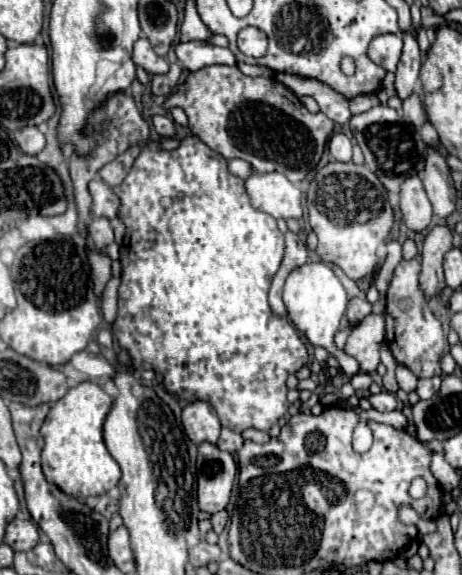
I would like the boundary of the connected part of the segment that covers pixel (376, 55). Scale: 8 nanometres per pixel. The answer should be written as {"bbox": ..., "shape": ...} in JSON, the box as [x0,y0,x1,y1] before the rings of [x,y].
{"bbox":[368,34,402,72],"shape":[[[380,34],[374,36],[368,46],[368,56],[372,62],[380,64],[384,70],[394,72],[402,54],[402,36],[400,34]]]}

